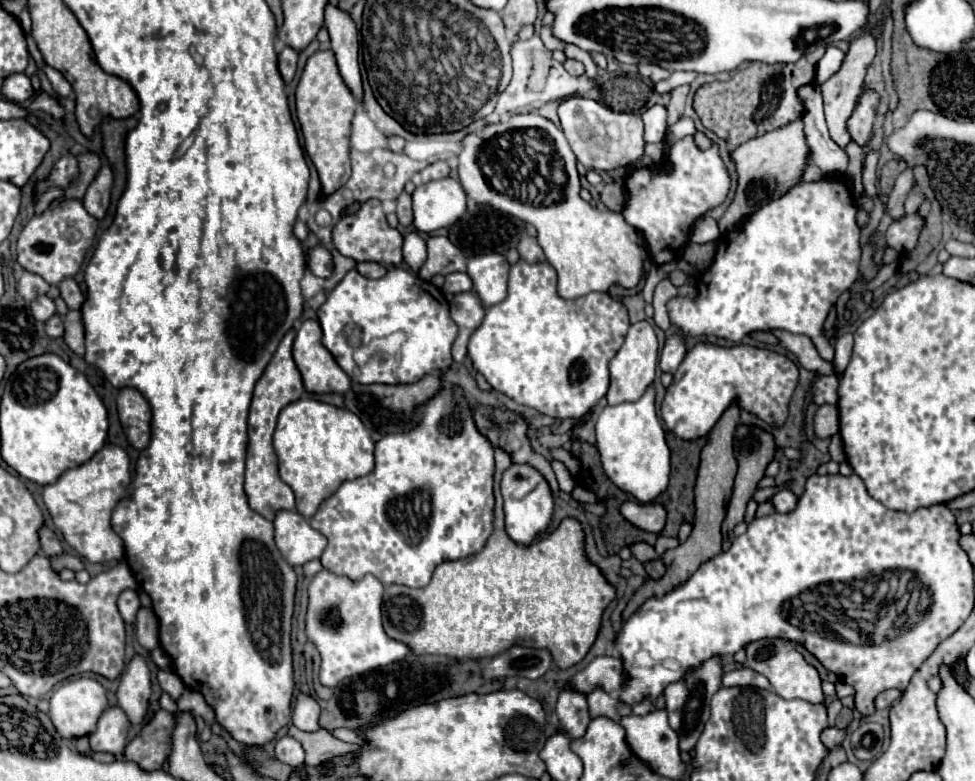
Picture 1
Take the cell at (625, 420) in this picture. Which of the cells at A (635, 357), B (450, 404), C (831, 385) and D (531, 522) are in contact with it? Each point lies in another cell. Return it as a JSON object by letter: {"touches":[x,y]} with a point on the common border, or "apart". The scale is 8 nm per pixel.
{"A":{"touches":[631,401]},"B":"apart","C":"apart","D":"apart"}

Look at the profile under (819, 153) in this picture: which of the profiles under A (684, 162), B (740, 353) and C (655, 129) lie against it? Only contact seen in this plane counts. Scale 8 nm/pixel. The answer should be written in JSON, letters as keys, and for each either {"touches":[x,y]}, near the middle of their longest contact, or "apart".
{"A":"apart","B":"apart","C":"apart"}

